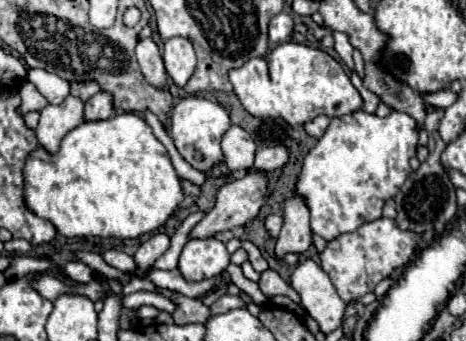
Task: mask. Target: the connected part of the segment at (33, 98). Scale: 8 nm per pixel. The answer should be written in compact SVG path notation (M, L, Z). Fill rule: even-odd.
M24 82L20 88L18 88L18 94L20 94L20 98L22 98L22 104L20 104L20 108L18 108L18 112L24 116L24 114L28 114L28 112L40 112L46 104L48 104L48 100L34 88L34 84L30 84L30 82Z

